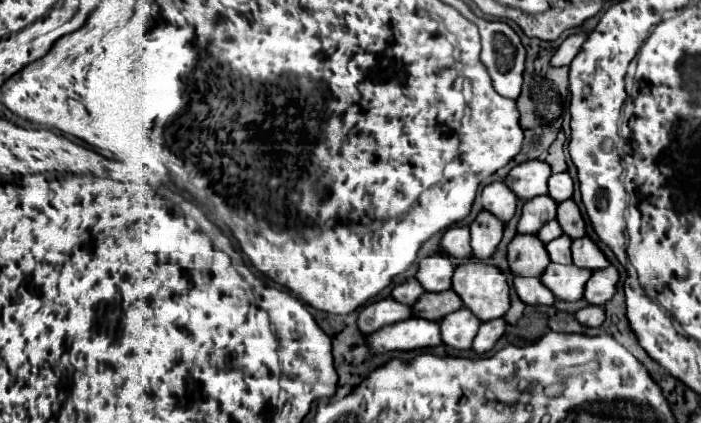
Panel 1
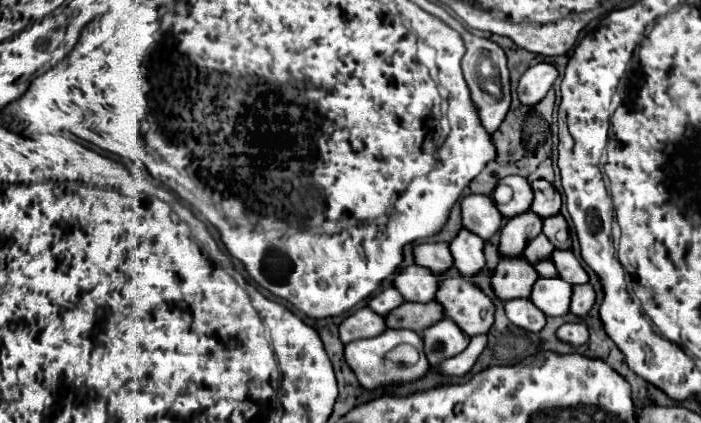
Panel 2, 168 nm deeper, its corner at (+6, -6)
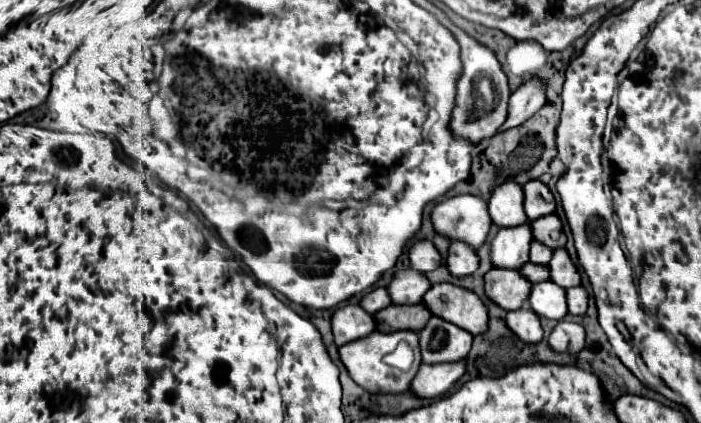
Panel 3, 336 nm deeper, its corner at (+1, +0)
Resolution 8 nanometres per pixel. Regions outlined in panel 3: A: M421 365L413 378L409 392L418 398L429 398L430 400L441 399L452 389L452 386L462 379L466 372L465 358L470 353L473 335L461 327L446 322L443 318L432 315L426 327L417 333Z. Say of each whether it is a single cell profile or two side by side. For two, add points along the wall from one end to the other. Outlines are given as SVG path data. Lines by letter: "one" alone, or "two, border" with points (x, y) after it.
A: two, border (464, 360), (442, 362), (421, 363)

